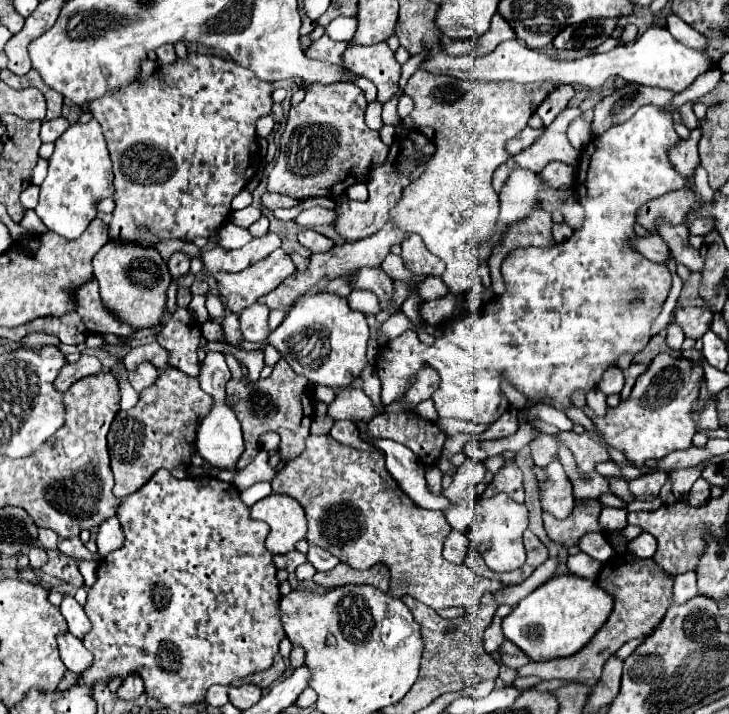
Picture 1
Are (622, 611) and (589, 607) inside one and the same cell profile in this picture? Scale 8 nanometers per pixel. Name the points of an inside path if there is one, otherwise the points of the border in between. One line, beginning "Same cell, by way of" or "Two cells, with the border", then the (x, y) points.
Two cells, with the border (584, 647), (607, 621), (614, 606), (613, 596), (601, 590), (597, 586), (596, 581)

